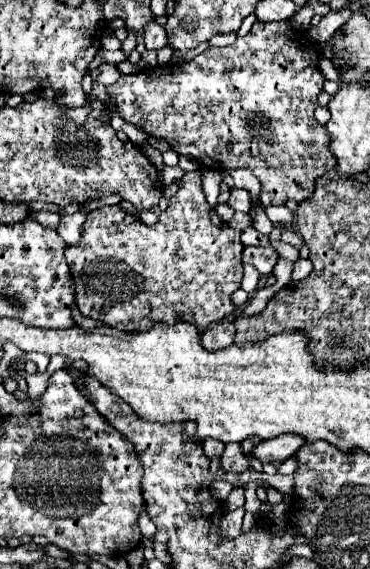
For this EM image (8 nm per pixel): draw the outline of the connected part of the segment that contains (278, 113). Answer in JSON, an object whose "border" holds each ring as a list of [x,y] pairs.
{"border":[[[280,20],[280,22],[254,22],[252,30],[242,36],[236,38],[236,42],[232,46],[224,46],[224,48],[206,48],[204,54],[196,56],[192,62],[176,62],[176,64],[164,64],[164,66],[156,66],[150,72],[138,72],[138,74],[130,74],[130,76],[122,76],[116,84],[108,86],[108,96],[112,98],[112,106],[104,106],[104,116],[100,116],[100,122],[110,122],[112,120],[112,112],[118,112],[122,120],[142,128],[148,136],[154,138],[166,138],[170,140],[172,146],[176,146],[178,154],[186,154],[190,158],[194,158],[196,162],[200,162],[202,166],[216,170],[216,172],[226,172],[226,170],[234,170],[234,168],[248,168],[252,170],[252,174],[260,180],[262,184],[262,206],[270,206],[270,204],[284,204],[288,200],[296,200],[302,202],[308,198],[308,194],[312,194],[314,190],[314,180],[320,178],[324,172],[334,170],[336,166],[336,158],[330,152],[328,146],[328,130],[324,124],[318,124],[314,118],[314,110],[318,106],[316,98],[322,92],[324,86],[324,74],[318,68],[318,60],[320,60],[320,52],[318,48],[312,50],[312,42],[310,38],[302,32],[302,30],[294,30],[290,26],[288,20]]]}

